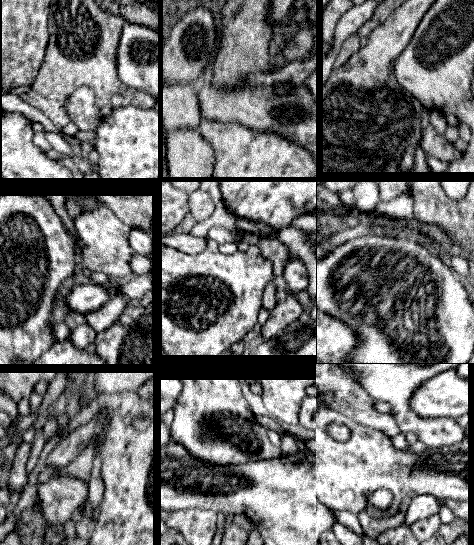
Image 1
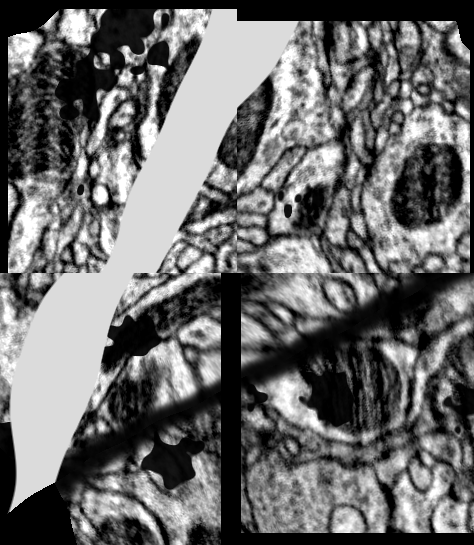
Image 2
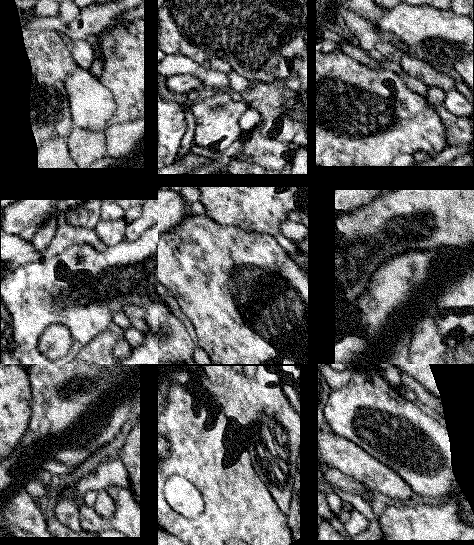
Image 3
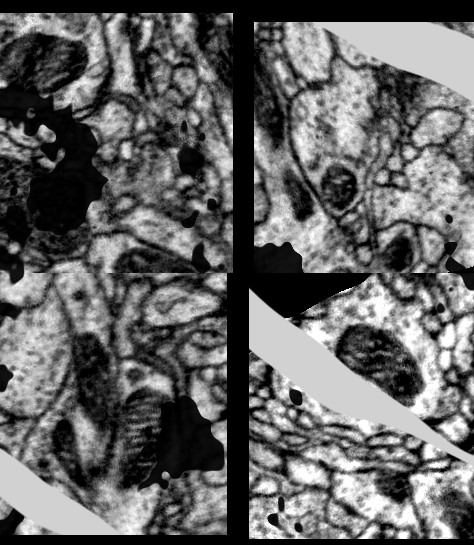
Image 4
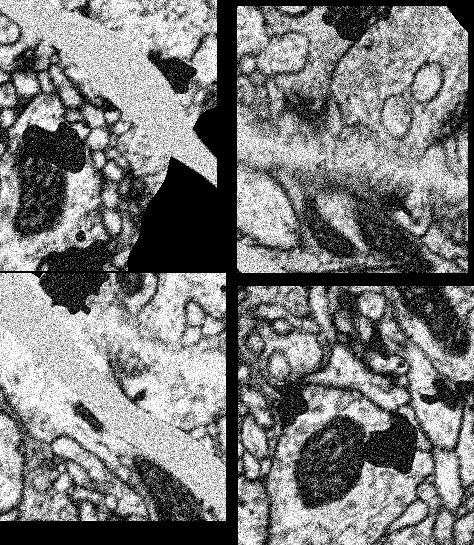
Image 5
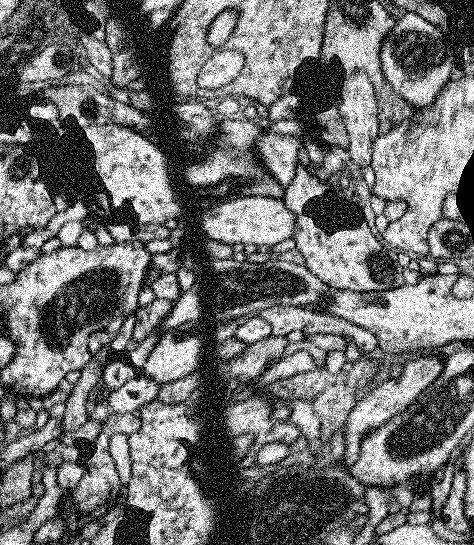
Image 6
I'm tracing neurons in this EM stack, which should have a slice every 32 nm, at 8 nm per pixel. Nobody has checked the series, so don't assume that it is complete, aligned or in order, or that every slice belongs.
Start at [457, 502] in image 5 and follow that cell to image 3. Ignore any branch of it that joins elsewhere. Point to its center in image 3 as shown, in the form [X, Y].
[364, 6]

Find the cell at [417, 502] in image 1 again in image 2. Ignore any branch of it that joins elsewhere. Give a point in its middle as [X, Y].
[200, 269]

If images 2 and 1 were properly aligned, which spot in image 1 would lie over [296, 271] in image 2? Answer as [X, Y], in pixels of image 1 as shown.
[341, 480]

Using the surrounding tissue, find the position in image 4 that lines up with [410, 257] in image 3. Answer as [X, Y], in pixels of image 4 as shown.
[309, 172]

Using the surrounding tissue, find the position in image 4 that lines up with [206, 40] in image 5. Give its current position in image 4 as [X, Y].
[33, 299]

